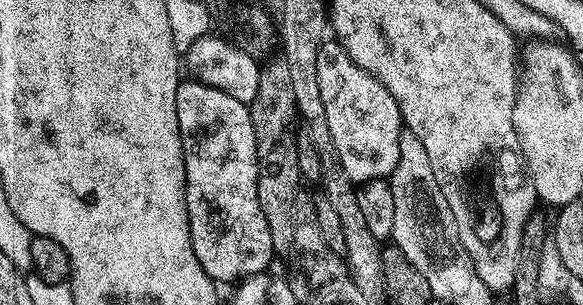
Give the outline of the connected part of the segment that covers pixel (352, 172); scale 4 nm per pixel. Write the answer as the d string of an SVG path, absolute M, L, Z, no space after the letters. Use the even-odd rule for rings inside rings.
M332 38L325 39L318 50L318 90L326 110L330 138L334 138L334 150L338 150L338 162L342 162L342 170L352 183L359 186L367 180L391 177L400 157L402 121L398 102L390 98L390 90L378 78L366 74Z

